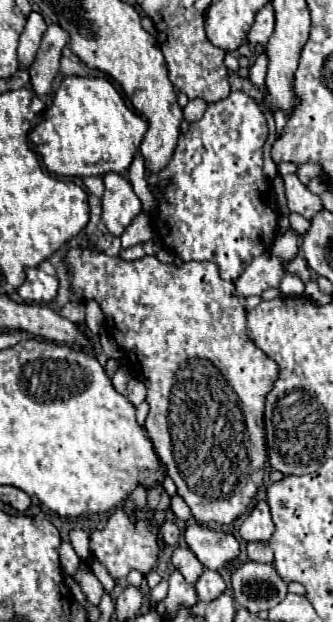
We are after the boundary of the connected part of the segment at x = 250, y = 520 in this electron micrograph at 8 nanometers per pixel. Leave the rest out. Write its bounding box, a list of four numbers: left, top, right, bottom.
[240,501,274,541]

